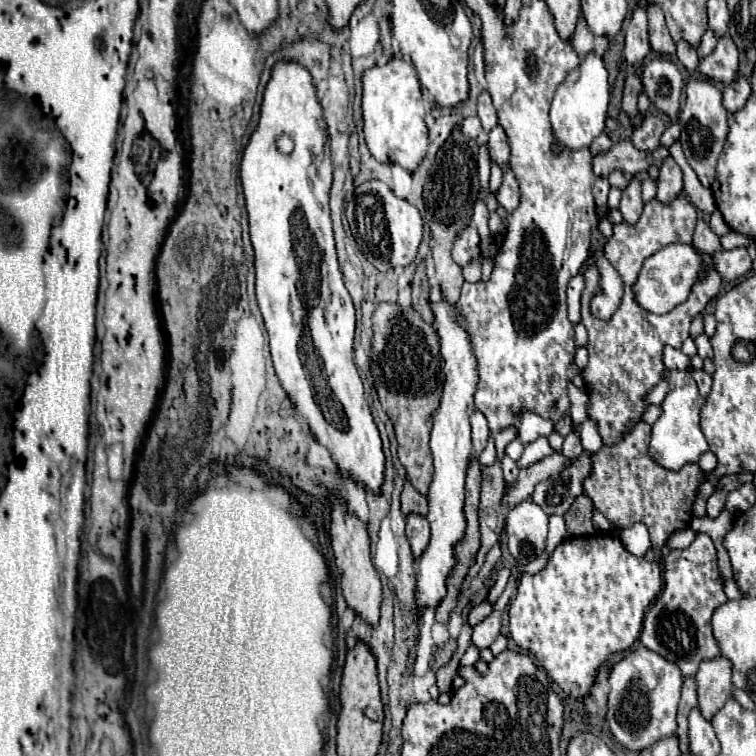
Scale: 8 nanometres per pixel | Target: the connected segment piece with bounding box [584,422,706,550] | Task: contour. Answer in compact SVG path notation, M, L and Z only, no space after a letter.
M638 422L622 442L602 446L600 452L592 454L592 472L588 474L588 480L584 480L584 494L618 530L630 528L636 522L646 524L652 548L658 550L676 530L690 526L690 508L706 472L698 464L686 464L676 472L660 468L660 464L648 456L650 436L652 426Z

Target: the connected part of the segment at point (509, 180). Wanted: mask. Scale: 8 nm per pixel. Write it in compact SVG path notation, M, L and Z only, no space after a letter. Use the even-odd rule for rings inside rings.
M506 168L504 178L502 178L502 186L500 186L498 194L496 194L496 200L508 212L512 212L518 206L518 202L520 202L520 186L518 186L518 180L516 180L512 168Z

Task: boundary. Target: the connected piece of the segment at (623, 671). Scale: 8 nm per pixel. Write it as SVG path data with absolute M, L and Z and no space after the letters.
M636 646L628 656L614 664L610 672L610 694L606 720L614 738L628 750L640 752L664 736L676 732L676 708L680 700L682 674L676 664L664 660L660 654Z

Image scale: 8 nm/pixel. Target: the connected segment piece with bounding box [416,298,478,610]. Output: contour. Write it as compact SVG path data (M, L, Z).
M430 298L430 308L434 312L434 328L440 336L440 356L444 358L444 392L440 400L440 408L434 414L434 426L430 432L430 450L434 456L434 480L430 484L428 492L428 520L432 528L432 538L428 548L424 550L420 558L420 574L416 582L418 592L418 604L420 610L424 606L436 608L438 602L446 594L446 578L456 564L454 558L454 544L462 540L466 520L464 520L464 480L466 480L466 468L472 454L472 442L470 442L470 416L474 414L474 392L478 384L478 368L476 368L476 356L472 348L470 332L466 330L466 324L460 320L462 310L456 304L448 304L448 300Z

